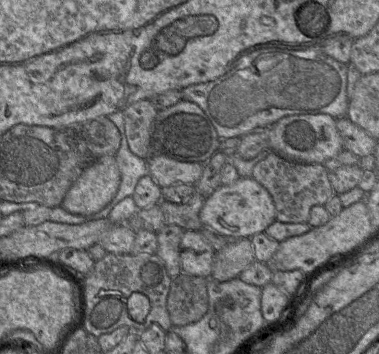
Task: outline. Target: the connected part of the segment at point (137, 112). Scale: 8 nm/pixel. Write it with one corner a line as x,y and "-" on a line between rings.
149,99
137,101
123,111
124,130
130,151
147,161
150,139
158,114

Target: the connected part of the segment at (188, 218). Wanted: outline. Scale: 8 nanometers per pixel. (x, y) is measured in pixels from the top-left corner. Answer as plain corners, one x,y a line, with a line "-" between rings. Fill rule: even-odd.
195,192
186,204
174,204
162,199
158,205
166,225
177,225
184,231
200,231
202,227
200,212
205,200
205,197

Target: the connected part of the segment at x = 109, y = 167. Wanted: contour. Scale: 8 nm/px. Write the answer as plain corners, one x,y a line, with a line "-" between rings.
115,155
103,156
81,173
60,206
75,215
95,214
112,201
120,181

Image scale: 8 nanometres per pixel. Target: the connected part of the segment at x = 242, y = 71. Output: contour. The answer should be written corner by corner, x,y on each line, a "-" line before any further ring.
262,45
266,48
264,49
253,49
250,52
242,55
232,68
225,73
223,76
206,83
194,84
188,86
182,90
184,100
191,101
196,103
208,116
212,122
216,132
220,138
228,139
232,137
242,137
246,133
256,129
262,128
265,126
271,126
286,116
292,115
303,115
303,114
329,114
335,119
347,117
348,108
349,108
349,99
347,96
347,73
348,73
348,64
339,62
334,58
327,55
322,48
320,49
293,49
287,48
283,45

